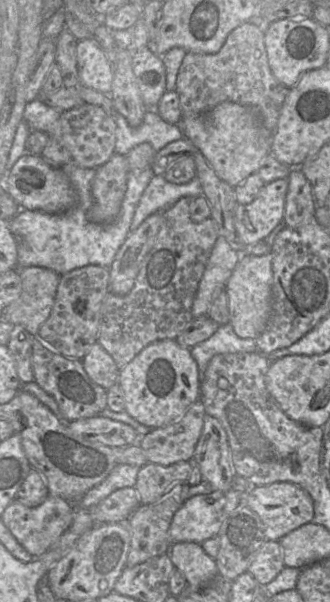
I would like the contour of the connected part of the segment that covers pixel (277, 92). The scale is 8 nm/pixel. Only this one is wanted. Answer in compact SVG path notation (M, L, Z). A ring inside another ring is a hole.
M244 23L230 32L217 53L187 52L178 70L175 88L182 117L200 116L222 103L237 103L253 108L264 127L272 133L289 88L273 75L264 39L264 33L256 25Z

